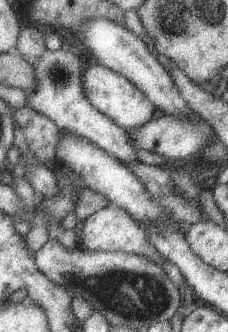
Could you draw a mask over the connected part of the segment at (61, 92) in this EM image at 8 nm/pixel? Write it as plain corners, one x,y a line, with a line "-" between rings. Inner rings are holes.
68,50
46,52
40,56
36,68
36,80
38,80
38,90
28,93
28,106
32,110
36,110
40,114
47,116
61,130
74,132
78,136
84,136
94,142
96,146
100,146
110,155
115,156
122,164
127,167
130,164
140,162
140,158
136,156
136,150
130,142
127,130
118,126
113,120
110,120
100,110
94,108
92,103
84,94
84,86
82,86
82,72
88,62
82,58
68,52

